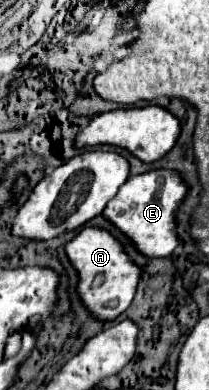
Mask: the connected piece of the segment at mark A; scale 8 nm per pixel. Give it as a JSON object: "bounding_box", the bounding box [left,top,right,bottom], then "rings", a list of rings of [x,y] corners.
{"bounding_box":[65,227,141,321],"rings":[[[99,227],[81,229],[81,233],[65,245],[65,255],[69,257],[71,265],[79,275],[77,281],[79,301],[93,315],[93,319],[113,321],[131,305],[141,271],[137,265],[129,261],[121,243],[109,231]]]}

